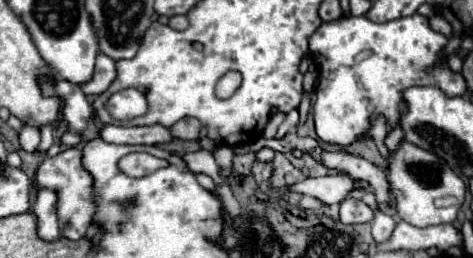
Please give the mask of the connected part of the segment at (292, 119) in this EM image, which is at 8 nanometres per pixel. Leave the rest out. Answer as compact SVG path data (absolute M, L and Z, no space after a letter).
M298 108L296 110L290 110L288 112L288 116L286 116L286 120L282 122L282 126L278 128L278 132L276 132L276 138L280 138L280 136L284 136L290 128L294 128L296 124L298 124L298 120L300 120L300 114L298 114Z

